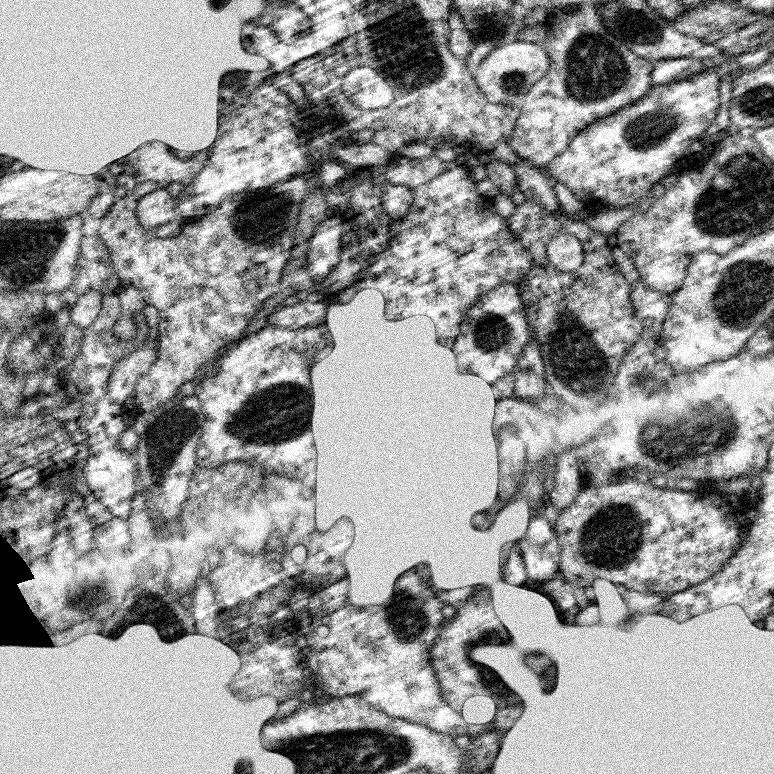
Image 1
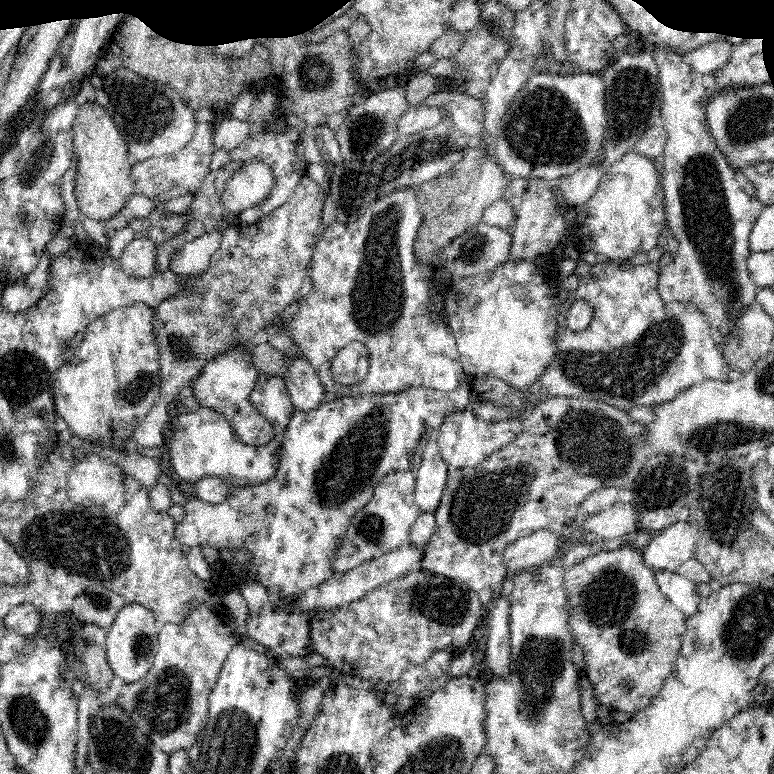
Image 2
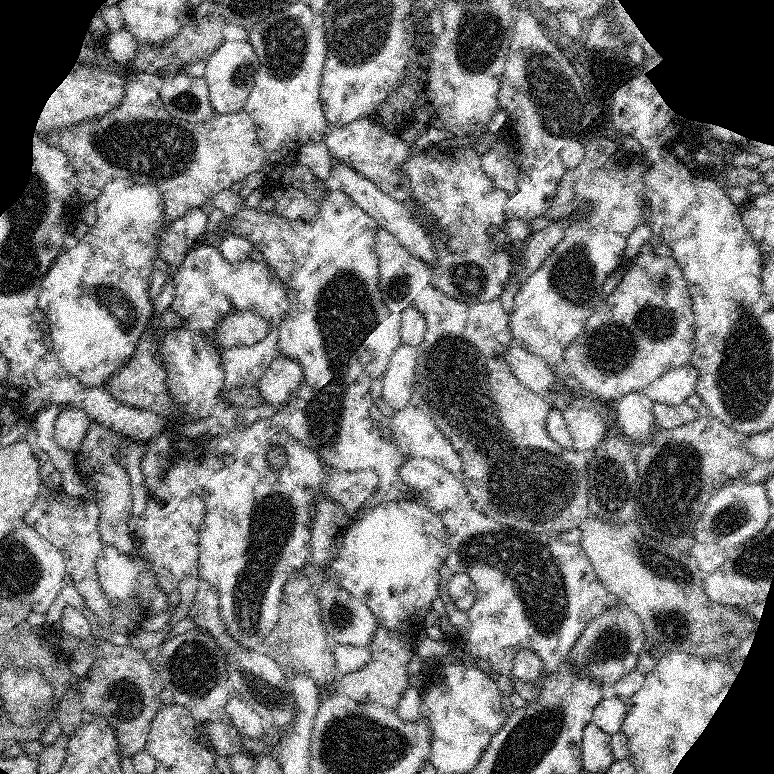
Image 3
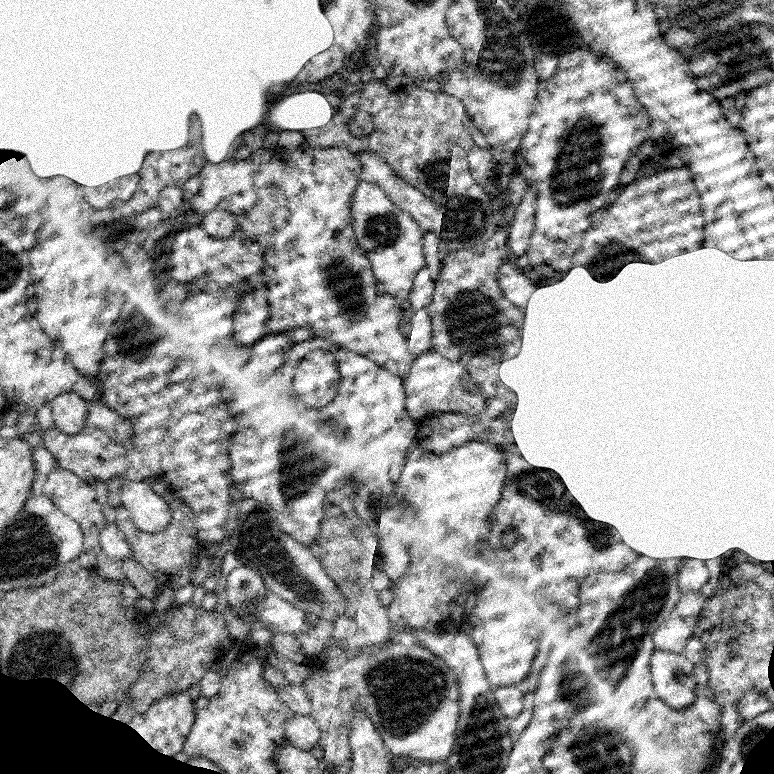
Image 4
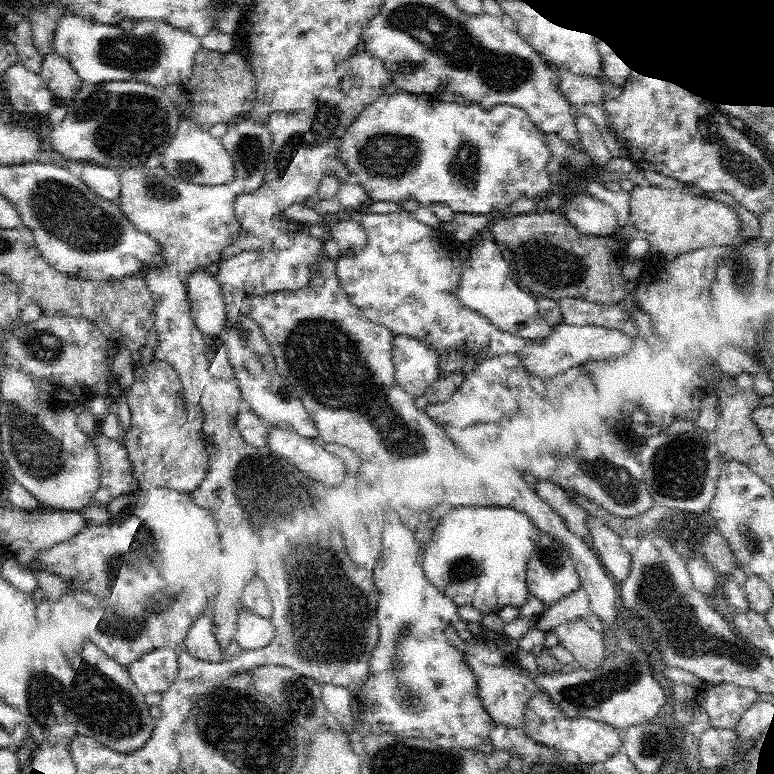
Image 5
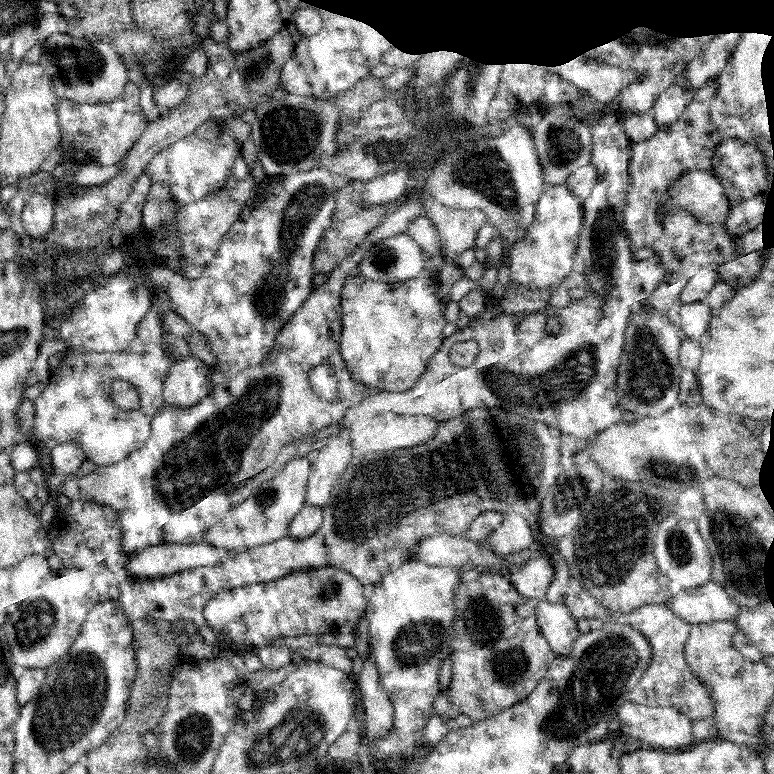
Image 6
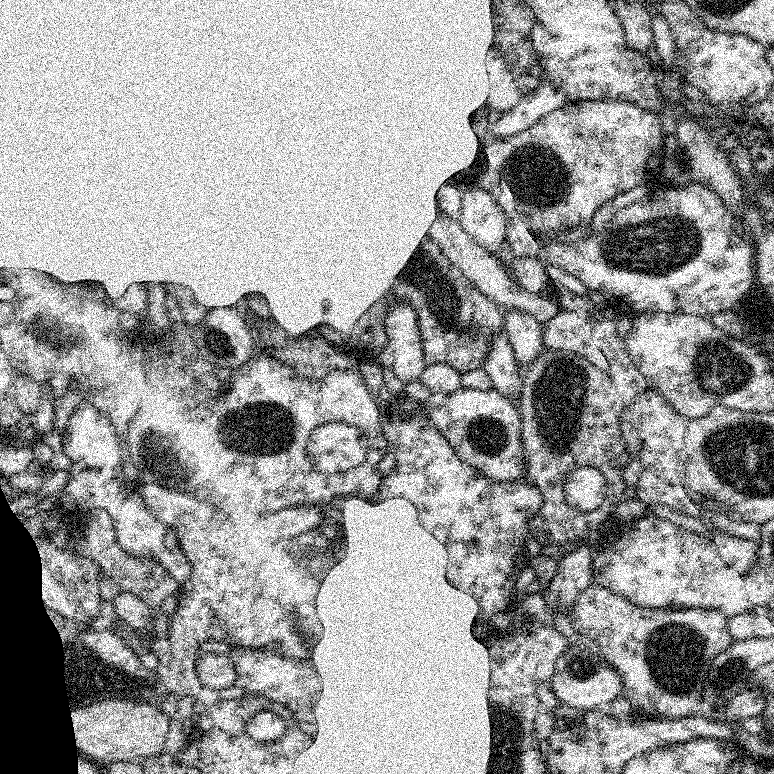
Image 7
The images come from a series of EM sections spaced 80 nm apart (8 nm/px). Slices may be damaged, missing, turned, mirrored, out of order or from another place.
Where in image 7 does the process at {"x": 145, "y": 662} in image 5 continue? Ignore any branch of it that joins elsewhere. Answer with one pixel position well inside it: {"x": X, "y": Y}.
{"x": 549, "y": 97}

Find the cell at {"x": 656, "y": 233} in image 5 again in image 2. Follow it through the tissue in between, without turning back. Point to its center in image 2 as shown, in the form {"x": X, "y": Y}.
{"x": 102, "y": 183}

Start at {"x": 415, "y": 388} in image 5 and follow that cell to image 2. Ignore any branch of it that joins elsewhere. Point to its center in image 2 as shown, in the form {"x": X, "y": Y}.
{"x": 306, "y": 392}

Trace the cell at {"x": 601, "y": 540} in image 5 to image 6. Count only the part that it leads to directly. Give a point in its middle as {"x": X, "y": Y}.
{"x": 388, "y": 188}

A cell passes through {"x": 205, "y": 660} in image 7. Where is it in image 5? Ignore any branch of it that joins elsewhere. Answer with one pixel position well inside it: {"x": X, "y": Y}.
{"x": 590, "y": 215}

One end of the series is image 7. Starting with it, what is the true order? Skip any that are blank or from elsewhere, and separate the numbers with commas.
7, 1, 4, 2, 3, 6, 5

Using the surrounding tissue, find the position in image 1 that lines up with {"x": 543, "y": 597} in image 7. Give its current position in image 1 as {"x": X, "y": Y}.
{"x": 492, "y": 161}

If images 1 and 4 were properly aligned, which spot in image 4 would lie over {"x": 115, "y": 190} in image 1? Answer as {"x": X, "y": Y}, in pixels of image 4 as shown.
{"x": 27, "y": 436}

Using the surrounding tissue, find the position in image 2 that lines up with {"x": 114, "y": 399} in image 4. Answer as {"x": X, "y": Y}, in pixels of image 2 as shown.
{"x": 177, "y": 280}

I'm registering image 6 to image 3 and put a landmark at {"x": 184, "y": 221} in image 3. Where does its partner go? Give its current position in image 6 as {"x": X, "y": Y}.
{"x": 9, "y": 447}

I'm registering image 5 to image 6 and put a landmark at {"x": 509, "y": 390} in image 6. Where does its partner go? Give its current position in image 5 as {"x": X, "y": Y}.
{"x": 398, "y": 632}

